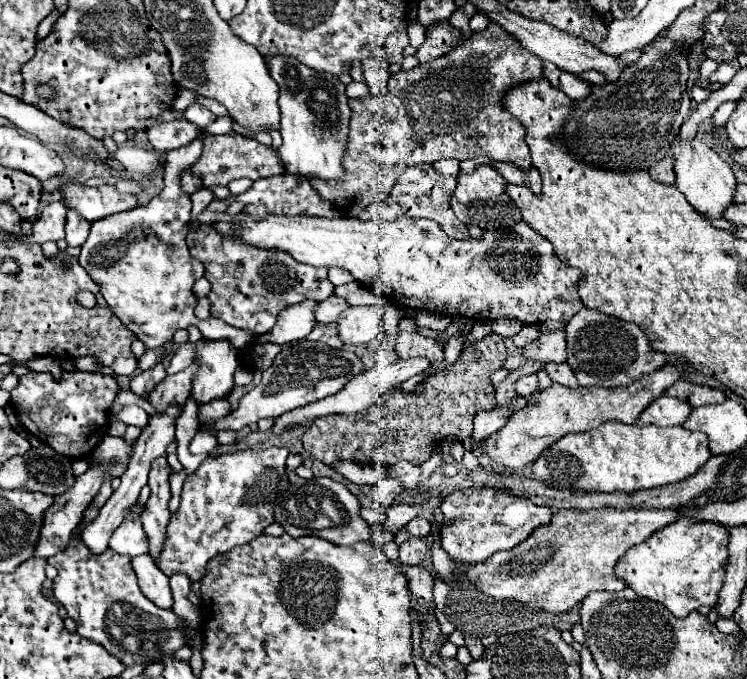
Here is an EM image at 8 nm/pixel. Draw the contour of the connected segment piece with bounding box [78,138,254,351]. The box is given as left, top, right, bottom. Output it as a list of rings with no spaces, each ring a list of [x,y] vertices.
[[[198,138],[188,145],[180,147],[180,149],[168,151],[166,165],[164,165],[164,189],[154,199],[150,199],[146,205],[138,205],[134,209],[104,217],[100,221],[94,221],[92,229],[90,229],[90,235],[88,235],[86,243],[82,245],[82,253],[78,257],[80,265],[92,277],[92,281],[100,287],[100,293],[106,299],[112,313],[116,317],[120,317],[120,321],[124,325],[128,325],[128,329],[132,333],[136,333],[136,337],[140,341],[144,341],[148,349],[150,347],[164,347],[164,343],[172,339],[172,335],[178,329],[184,329],[184,327],[190,327],[190,325],[198,327],[202,337],[206,337],[206,339],[230,341],[238,351],[254,339],[254,335],[250,335],[242,329],[230,327],[220,319],[210,317],[208,321],[202,321],[194,315],[196,297],[194,297],[192,287],[194,287],[194,281],[204,275],[204,265],[190,255],[188,245],[186,245],[186,235],[188,235],[186,225],[190,221],[192,201],[190,201],[190,195],[182,191],[180,177],[182,177],[184,169],[199,160],[202,151],[202,139]]]

